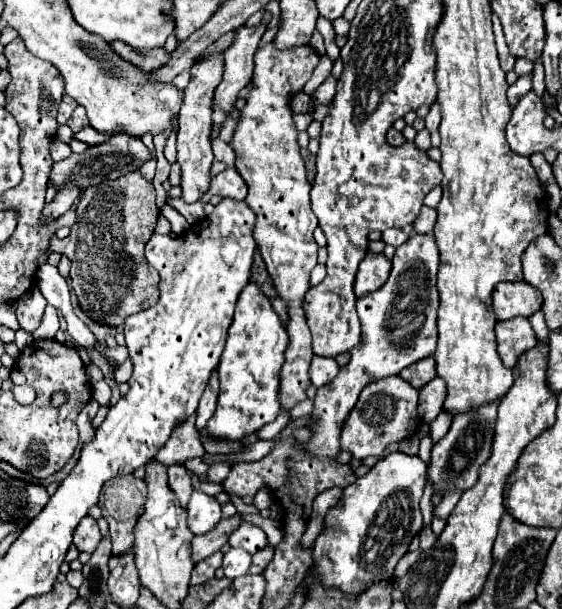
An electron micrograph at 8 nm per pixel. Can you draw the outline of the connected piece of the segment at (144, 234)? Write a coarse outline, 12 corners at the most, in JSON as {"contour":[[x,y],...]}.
{"contour":[[140,174],[82,192],[70,236],[80,308],[100,324],[154,306],[160,214]]}

